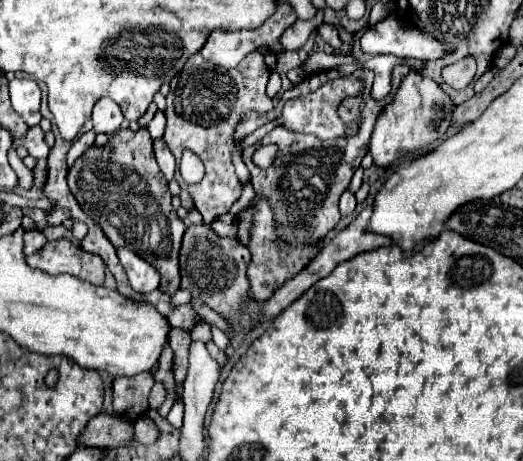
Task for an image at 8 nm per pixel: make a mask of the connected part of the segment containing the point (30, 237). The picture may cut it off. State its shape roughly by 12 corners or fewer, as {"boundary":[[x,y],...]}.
{"boundary":[[40,229],[24,233],[26,255],[38,253],[48,239]]}

